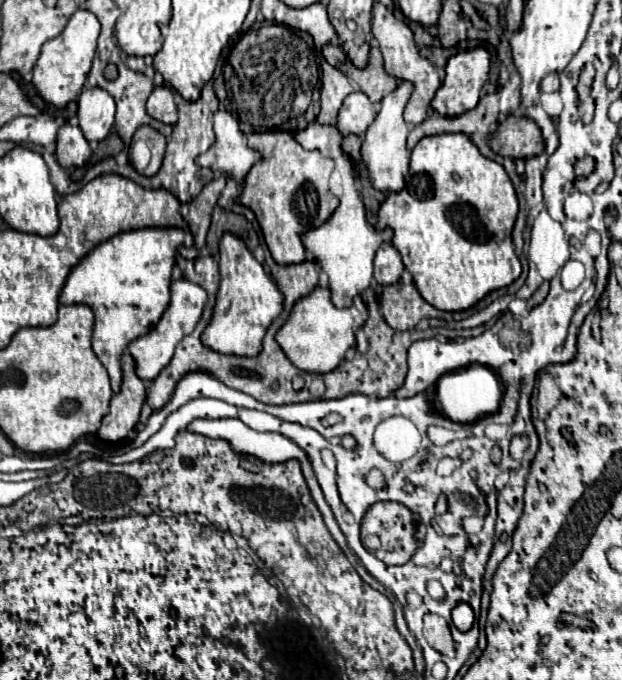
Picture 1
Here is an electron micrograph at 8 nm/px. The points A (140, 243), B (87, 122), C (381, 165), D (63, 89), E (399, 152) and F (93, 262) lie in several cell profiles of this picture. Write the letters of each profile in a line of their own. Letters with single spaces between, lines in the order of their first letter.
A F
B
C E
D

